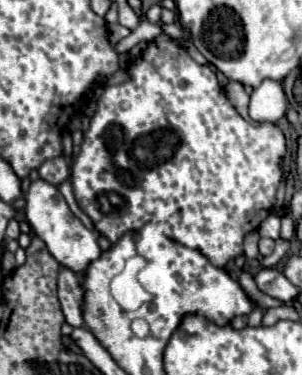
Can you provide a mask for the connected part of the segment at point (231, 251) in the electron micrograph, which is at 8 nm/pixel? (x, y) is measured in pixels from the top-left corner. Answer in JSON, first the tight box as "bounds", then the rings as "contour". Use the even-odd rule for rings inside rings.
{"bounds":[71,33,285,267],"contour":[[[161,33],[157,35],[153,41],[147,43],[145,51],[129,65],[127,69],[129,79],[117,85],[109,85],[103,89],[99,101],[97,101],[97,109],[91,117],[89,129],[83,133],[83,141],[81,141],[81,151],[71,157],[71,185],[73,185],[73,193],[77,199],[77,205],[91,217],[91,221],[95,223],[95,229],[99,235],[107,237],[111,243],[115,243],[123,233],[131,231],[131,229],[141,229],[143,223],[147,221],[155,221],[161,223],[165,229],[165,235],[181,245],[187,247],[197,247],[215,267],[225,267],[229,259],[235,259],[237,255],[243,253],[243,237],[251,231],[255,231],[259,227],[259,223],[271,213],[271,207],[275,203],[275,193],[279,189],[281,177],[283,177],[283,157],[285,157],[285,137],[281,133],[281,129],[277,127],[277,123],[249,123],[245,121],[235,107],[231,105],[231,101],[227,99],[225,91],[221,89],[217,75],[207,67],[207,65],[199,65],[195,63],[185,45],[181,45],[179,41],[171,39],[169,35]]]}

